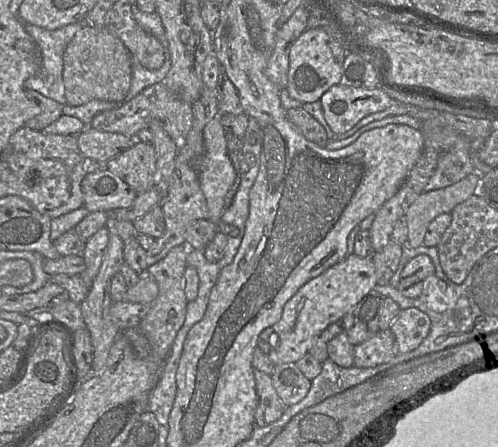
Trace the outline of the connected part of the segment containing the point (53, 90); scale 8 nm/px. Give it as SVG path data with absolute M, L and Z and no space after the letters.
M84 18L54 30L25 24L26 32L41 51L40 70L25 81L25 89L37 91L63 106L67 104L63 83L63 54L75 33L88 23Z

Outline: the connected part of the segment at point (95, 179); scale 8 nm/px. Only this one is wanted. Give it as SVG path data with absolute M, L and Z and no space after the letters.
M108 169L87 174L81 183L84 207L89 212L111 213L129 207L138 193Z

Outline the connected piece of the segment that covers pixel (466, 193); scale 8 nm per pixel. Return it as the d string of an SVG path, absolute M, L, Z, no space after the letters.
M473 172L450 186L423 191L405 214L408 227L406 244L410 247L422 245L431 221L442 213L451 213L457 205L476 194L481 180L482 176Z

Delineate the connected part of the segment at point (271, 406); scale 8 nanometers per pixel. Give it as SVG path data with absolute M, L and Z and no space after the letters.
M254 369L256 394L258 398L255 411L255 425L264 427L278 420L287 406L278 396L270 375Z

